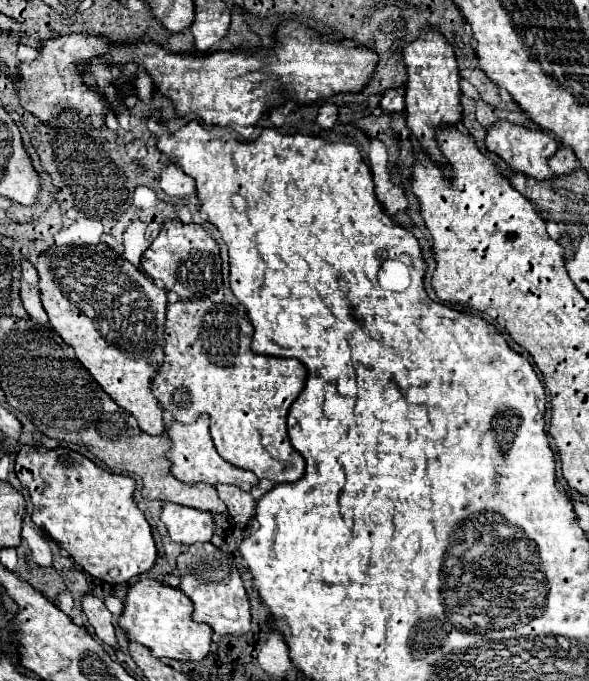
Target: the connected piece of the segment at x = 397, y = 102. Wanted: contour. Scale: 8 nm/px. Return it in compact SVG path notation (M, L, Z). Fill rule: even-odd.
M386 90L382 100L380 100L380 108L384 112L402 112L404 110L404 94L402 90Z

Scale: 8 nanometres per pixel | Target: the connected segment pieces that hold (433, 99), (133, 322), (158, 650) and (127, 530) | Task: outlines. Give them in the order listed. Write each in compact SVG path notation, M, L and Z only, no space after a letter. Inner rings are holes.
M426 26L420 30L420 36L402 48L402 56L408 70L406 82L406 124L420 140L420 146L434 156L440 164L444 158L436 146L434 128L440 124L458 124L462 120L460 106L460 74L456 66L454 48L434 26Z
M56 246L56 248L50 248L46 254L40 254L46 262L42 262L42 258L38 258L36 262L36 270L40 274L40 292L42 292L42 306L50 318L50 324L52 328L62 336L62 340L74 348L78 360L84 364L84 368L92 374L92 378L104 388L104 392L120 406L124 408L126 412L130 412L136 420L138 420L138 426L140 430L144 430L146 434L152 434L152 436L160 436L162 432L166 432L166 426L164 426L164 418L162 418L162 408L158 406L154 394L152 394L152 378L154 374L160 370L162 366L162 360L164 360L164 322L166 322L166 290L156 286L152 280L148 280L148 276L144 276L142 272L138 272L138 268L134 266L122 266L126 260L124 258L112 258L110 256L110 250L80 250L80 248L68 248L68 250L62 250L62 246Z
M142 578L130 586L120 626L126 630L132 642L146 646L158 658L174 660L204 660L210 654L214 630L208 624L196 624L192 620L192 602L180 588L170 588L160 580Z
M22 446L16 458L16 476L22 486L28 488L34 512L32 522L42 528L52 540L58 542L60 548L68 550L68 554L80 564L90 576L104 580L108 584L124 584L142 572L148 572L156 562L156 544L152 538L152 528L142 510L138 510L134 502L136 482L130 476L110 474L96 466L90 458L66 450L46 450L46 448L28 448Z

